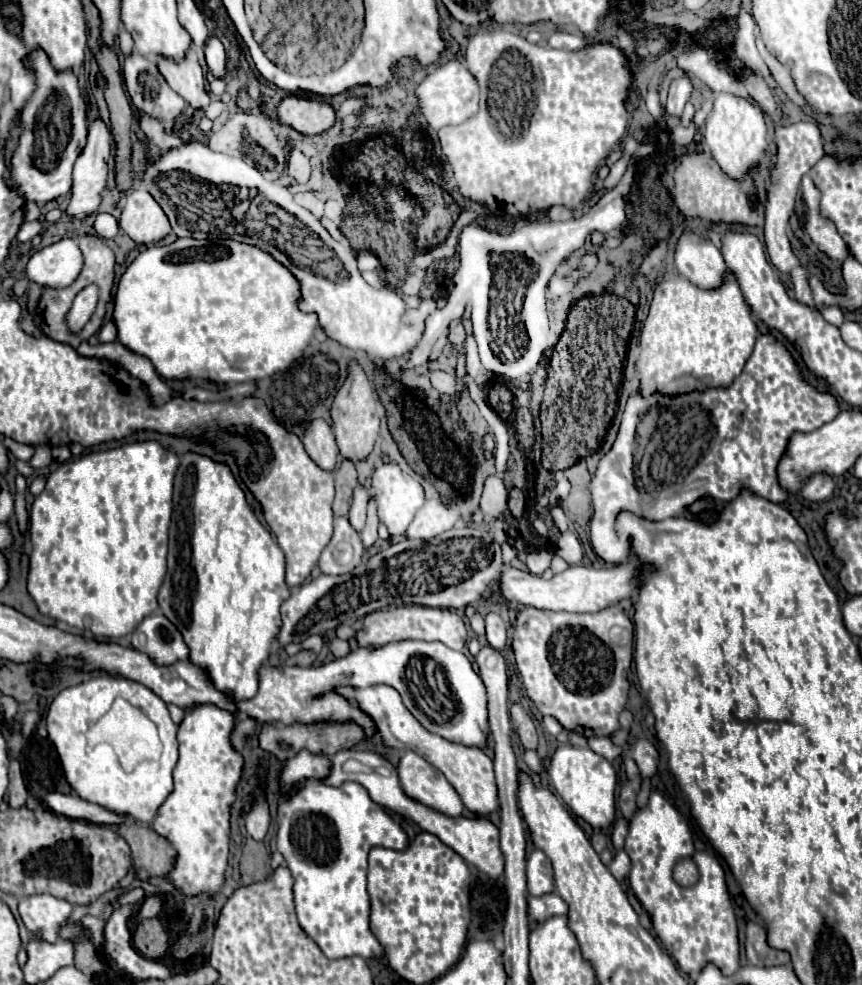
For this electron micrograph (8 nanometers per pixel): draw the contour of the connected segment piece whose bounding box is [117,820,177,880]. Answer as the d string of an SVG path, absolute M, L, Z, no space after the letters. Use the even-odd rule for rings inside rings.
M131 820L127 824L117 826L117 832L131 846L137 878L145 880L153 876L167 876L175 868L177 850L171 846L167 838L159 836L155 830Z

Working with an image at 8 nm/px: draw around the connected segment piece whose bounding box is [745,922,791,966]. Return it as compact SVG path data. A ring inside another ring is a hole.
M759 922L747 924L745 954L747 954L747 962L753 966L779 966L791 962L789 952L775 950L767 944L767 930Z

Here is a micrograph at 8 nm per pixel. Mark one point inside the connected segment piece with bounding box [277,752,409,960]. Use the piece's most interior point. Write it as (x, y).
(325, 834)

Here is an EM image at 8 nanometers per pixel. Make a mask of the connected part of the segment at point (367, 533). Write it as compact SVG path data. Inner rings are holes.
M369 502L369 508L367 508L367 526L365 530L361 532L361 538L363 538L363 544L365 544L365 550L369 550L375 542L377 542L377 516L375 516L375 504Z

